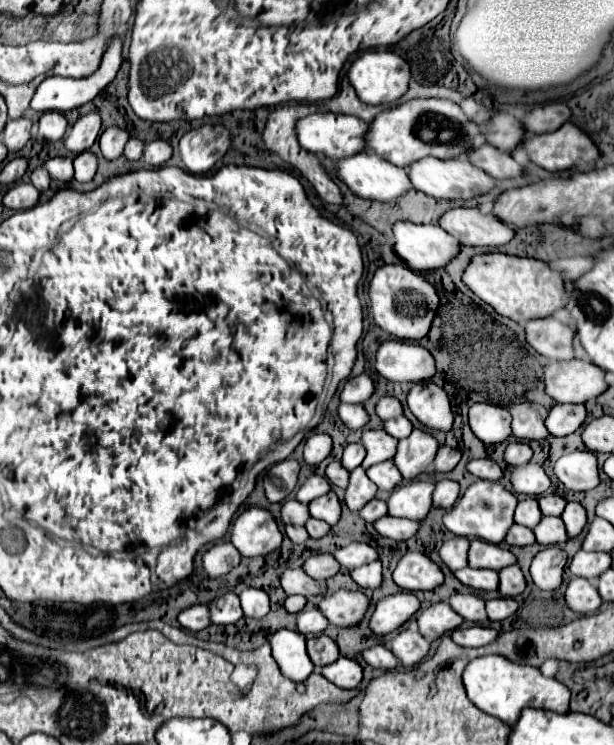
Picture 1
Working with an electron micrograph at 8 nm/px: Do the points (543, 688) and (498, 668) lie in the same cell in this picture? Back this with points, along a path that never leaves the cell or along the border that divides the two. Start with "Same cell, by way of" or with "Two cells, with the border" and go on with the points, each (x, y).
Same cell, by way of (518, 685)

